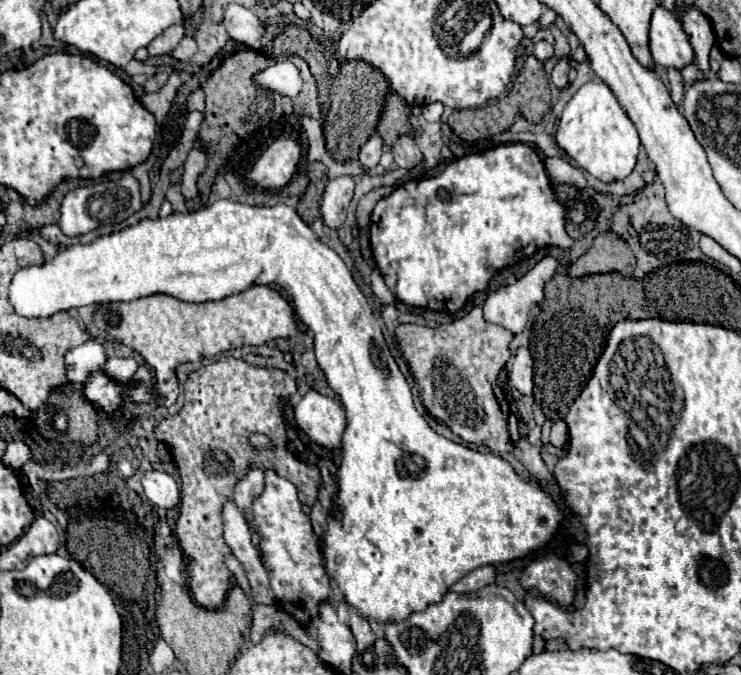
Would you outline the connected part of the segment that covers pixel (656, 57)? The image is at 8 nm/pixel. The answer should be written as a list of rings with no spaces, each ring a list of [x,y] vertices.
[[[658,6],[650,20],[650,52],[652,60],[664,68],[678,68],[694,62],[694,50],[686,32],[676,18],[662,6]]]

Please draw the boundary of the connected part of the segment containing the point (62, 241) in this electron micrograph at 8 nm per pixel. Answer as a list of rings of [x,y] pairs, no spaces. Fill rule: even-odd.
[[[56,224],[40,228],[40,234],[42,234],[46,240],[50,240],[50,242],[54,242],[54,244],[60,244],[60,246],[70,246],[70,244],[76,242],[74,238],[68,238],[66,234],[62,234],[60,226],[56,226]]]

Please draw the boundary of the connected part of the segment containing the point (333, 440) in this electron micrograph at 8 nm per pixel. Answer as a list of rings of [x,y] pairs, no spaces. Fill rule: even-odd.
[[[308,390],[294,408],[298,426],[318,444],[326,448],[338,448],[342,432],[346,428],[344,406],[328,396]]]

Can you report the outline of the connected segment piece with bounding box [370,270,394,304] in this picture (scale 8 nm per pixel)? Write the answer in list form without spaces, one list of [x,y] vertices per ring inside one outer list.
[[[378,270],[372,272],[372,284],[370,286],[372,286],[372,292],[382,300],[382,304],[390,304],[392,302],[394,294],[390,294],[390,290],[386,288],[386,284],[384,284],[382,276],[378,274]]]

